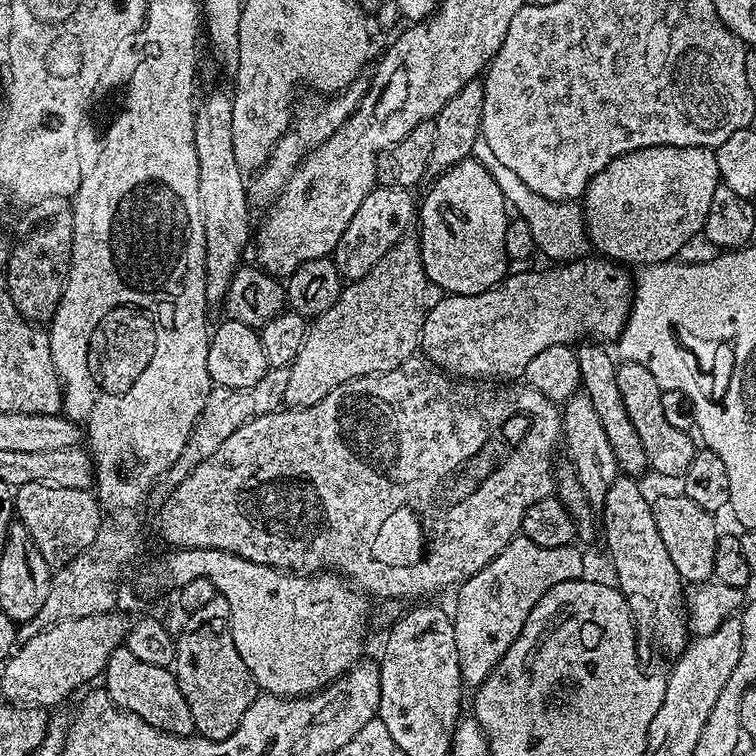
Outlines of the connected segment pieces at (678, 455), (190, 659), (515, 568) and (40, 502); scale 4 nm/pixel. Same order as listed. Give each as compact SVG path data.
M621 363L616 373L618 390L622 392L622 406L626 408L626 414L630 416L630 422L638 432L642 450L646 450L648 468L656 471L660 476L683 477L690 462L694 462L698 444L695 439L692 441L682 429L672 425L672 420L664 409L665 393L662 391L661 384L654 382L654 374L650 374L650 370L646 370L646 366L641 364Z
M219 595L210 601L202 610L187 613L184 629L176 636L176 663L174 671L178 690L182 690L182 698L186 698L186 706L190 706L190 718L194 718L194 726L199 735L208 740L230 738L234 730L242 722L242 714L250 710L256 700L258 689L250 670L246 670L246 662L242 662L242 654L238 654L238 646L234 646L232 637L232 615L226 598Z
M517 534L508 546L478 574L459 585L456 596L456 612L452 616L454 626L454 642L458 646L458 666L460 678L469 689L480 687L482 681L492 673L494 666L502 662L506 650L514 646L518 634L522 634L522 626L526 626L526 618L530 618L530 610L538 606L538 602L547 592L553 591L557 584L567 584L581 579L584 572L584 556L576 546L538 546L538 542L530 542L523 534Z
M26 482L14 492L15 519L26 526L48 567L55 570L71 562L98 534L102 523L100 501L87 488L63 488L42 482Z

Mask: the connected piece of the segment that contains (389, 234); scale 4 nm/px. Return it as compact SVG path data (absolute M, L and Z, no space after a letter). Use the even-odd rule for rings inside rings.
M380 184L370 194L366 194L362 206L358 206L354 218L350 218L350 226L346 226L346 234L342 234L334 253L336 268L345 281L361 280L366 274L370 274L370 270L374 270L374 266L382 262L385 254L401 238L409 235L411 228L408 227L411 224L413 227L414 217L418 212L417 201L412 201L412 195L407 188L385 184Z

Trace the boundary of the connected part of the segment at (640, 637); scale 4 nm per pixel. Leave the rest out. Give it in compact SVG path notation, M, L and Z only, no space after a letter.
M627 474L617 475L616 481L608 487L606 490L606 498L602 505L602 540L608 543L608 556L612 559L612 568L616 571L615 583L618 585L620 592L626 598L626 602L630 606L632 611L632 620L636 624L636 639L641 645L653 644L656 648L661 648L664 652L669 652L670 657L676 658L688 647L690 643L690 631L688 628L688 617L685 612L686 608L686 584L685 581L681 580L678 570L674 570L674 561L671 560L670 554L666 550L665 544L662 543L662 538L658 535L658 526L654 526L654 510L652 509L652 500L649 497L644 497L640 493L639 479L633 478Z

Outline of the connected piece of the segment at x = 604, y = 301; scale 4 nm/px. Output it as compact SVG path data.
M607 258L595 259L569 260L559 266L552 266L549 272L513 271L496 287L482 294L445 295L433 309L426 312L424 325L420 331L419 351L437 368L456 378L516 382L523 377L530 358L534 358L534 354L542 354L542 350L550 346L555 344L572 346L587 340L592 342L619 340L620 331L624 329L628 314L632 311L634 280L631 275L628 277L627 267Z

